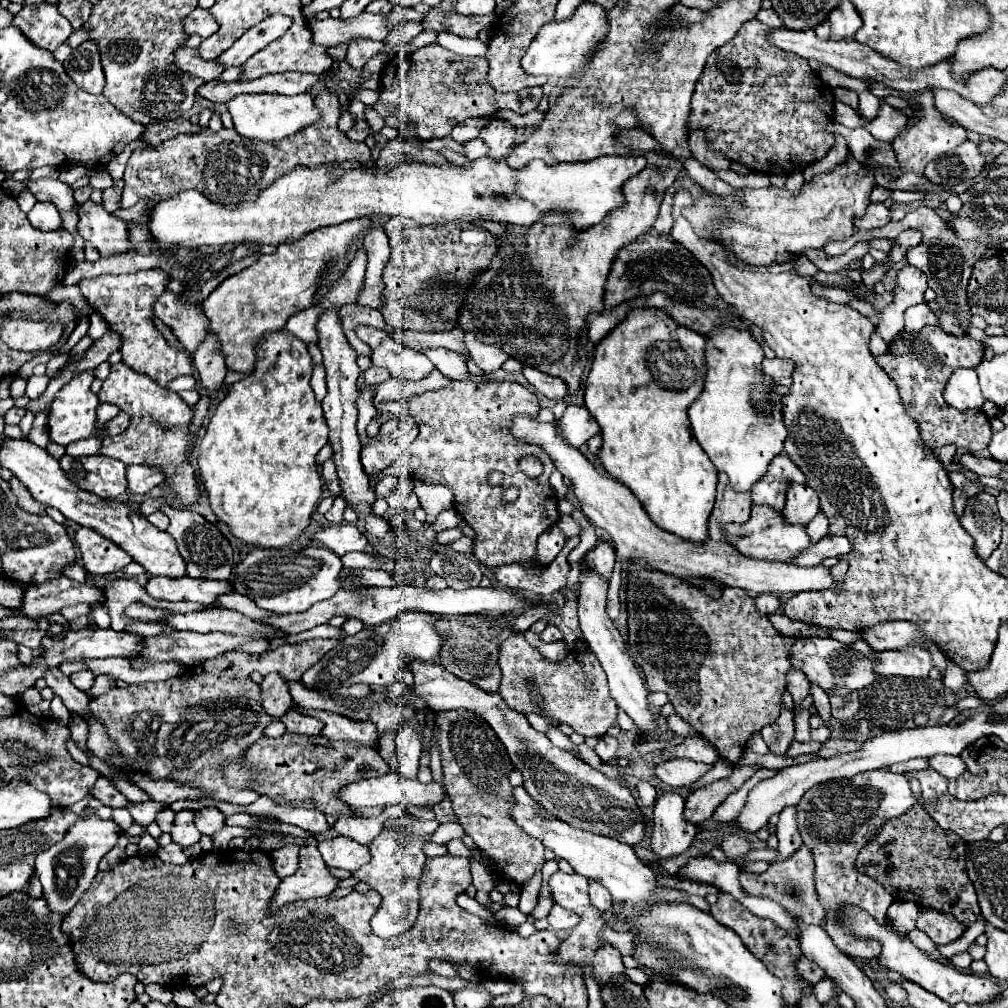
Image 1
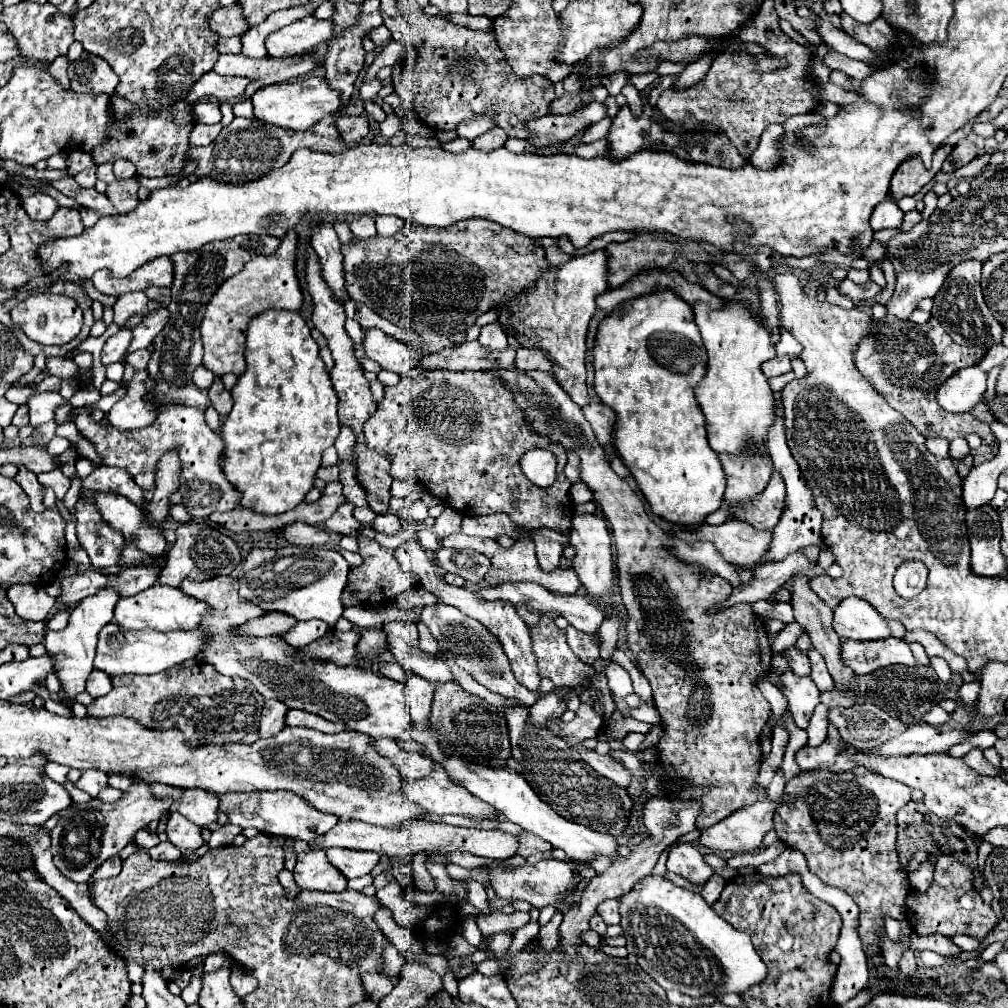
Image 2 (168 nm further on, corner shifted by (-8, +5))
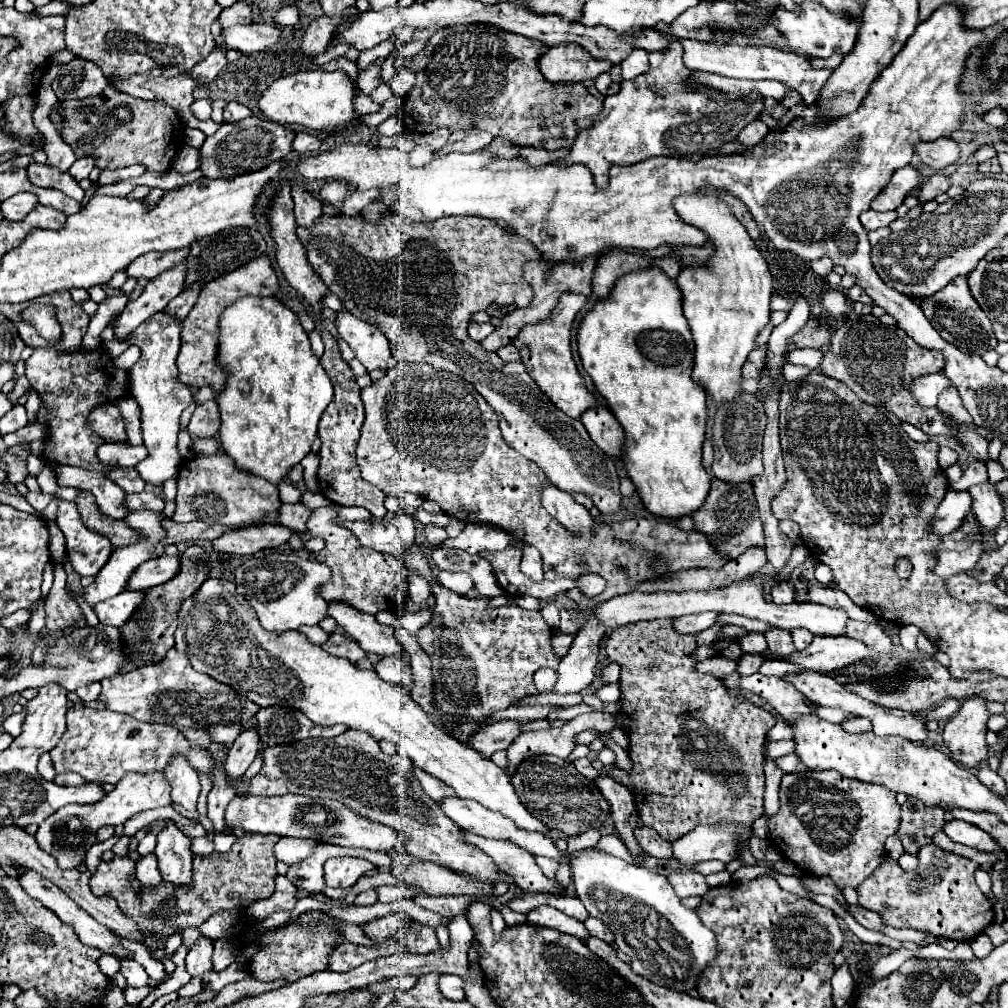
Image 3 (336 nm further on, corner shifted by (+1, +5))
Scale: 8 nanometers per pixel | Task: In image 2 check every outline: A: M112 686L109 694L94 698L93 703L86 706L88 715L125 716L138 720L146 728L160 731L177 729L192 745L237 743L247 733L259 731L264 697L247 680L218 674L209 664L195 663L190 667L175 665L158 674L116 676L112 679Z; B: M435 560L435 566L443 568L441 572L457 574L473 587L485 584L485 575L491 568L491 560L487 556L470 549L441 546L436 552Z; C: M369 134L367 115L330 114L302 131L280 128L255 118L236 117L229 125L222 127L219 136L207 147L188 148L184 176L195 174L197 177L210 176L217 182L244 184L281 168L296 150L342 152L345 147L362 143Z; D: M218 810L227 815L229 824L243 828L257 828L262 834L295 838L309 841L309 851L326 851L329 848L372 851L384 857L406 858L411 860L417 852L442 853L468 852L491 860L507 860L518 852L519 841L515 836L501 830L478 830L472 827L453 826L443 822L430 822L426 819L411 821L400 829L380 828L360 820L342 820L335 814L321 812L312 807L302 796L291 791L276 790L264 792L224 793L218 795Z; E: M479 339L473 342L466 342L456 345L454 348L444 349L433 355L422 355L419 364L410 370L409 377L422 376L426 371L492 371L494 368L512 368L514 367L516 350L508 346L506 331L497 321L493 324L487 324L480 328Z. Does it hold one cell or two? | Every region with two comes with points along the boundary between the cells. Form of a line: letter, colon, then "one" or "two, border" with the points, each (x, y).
A: one
B: one
C: two, border (339, 114), (334, 119), (334, 123), (338, 136), (346, 146)
D: two, border (340, 819), (328, 831), (309, 841)
E: two, border (477, 340), (490, 350), (501, 350), (504, 347), (508, 347)

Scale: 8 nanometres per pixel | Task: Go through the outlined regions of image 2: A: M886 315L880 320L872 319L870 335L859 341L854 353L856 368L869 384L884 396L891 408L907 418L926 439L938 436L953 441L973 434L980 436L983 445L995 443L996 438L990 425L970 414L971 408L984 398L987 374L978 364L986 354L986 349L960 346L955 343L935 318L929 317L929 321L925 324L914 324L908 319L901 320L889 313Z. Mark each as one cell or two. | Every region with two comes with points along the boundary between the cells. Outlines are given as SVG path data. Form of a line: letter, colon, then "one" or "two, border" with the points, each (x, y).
A: two, border (977, 365), (963, 367), (955, 371), (935, 392), (935, 399), (947, 411), (969, 412)

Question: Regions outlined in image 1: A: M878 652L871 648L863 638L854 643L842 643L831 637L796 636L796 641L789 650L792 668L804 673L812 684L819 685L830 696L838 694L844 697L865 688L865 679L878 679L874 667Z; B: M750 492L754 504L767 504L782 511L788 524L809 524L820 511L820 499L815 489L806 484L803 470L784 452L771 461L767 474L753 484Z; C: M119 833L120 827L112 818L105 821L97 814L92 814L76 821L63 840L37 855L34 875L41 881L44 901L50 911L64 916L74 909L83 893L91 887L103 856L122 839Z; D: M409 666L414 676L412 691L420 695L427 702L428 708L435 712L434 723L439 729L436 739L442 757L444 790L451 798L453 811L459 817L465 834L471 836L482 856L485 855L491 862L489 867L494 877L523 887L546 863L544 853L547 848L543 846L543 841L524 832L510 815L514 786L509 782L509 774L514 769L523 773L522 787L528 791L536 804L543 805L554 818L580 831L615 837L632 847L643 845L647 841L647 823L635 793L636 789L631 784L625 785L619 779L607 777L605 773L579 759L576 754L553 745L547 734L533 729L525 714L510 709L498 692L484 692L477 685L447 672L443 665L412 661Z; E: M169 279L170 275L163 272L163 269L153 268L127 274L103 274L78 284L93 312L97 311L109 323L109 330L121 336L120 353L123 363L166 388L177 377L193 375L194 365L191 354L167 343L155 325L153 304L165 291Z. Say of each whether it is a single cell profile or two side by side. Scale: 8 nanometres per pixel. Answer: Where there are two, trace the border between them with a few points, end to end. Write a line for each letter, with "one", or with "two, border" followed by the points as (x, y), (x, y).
A: one
B: two, border (805, 484), (793, 483), (788, 488), (782, 510)
C: one
D: two, border (435, 713), (440, 710), (464, 708), (478, 714), (495, 733), (514, 768)
E: one

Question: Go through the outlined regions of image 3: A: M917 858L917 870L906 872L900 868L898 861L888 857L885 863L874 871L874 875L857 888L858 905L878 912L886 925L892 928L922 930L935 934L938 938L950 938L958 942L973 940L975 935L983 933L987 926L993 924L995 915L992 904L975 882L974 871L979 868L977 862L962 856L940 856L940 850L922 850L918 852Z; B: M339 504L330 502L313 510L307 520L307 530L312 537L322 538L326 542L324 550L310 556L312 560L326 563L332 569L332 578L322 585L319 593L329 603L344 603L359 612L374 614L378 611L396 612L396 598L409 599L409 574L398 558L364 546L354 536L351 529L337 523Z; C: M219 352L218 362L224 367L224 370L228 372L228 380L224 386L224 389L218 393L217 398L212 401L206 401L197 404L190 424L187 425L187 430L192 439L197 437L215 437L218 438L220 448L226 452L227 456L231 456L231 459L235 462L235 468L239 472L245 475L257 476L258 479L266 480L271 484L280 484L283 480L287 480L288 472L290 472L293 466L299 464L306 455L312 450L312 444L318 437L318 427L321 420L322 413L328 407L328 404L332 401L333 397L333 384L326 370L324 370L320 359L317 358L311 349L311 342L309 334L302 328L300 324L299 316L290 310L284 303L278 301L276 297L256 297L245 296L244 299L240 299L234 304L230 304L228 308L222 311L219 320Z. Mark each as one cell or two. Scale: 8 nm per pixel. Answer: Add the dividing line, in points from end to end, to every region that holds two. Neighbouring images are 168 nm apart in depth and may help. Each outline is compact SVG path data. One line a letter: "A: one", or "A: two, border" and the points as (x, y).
A: one
B: one
C: two, border (215, 399), (220, 416), (220, 425), (216, 432), (218, 437)

